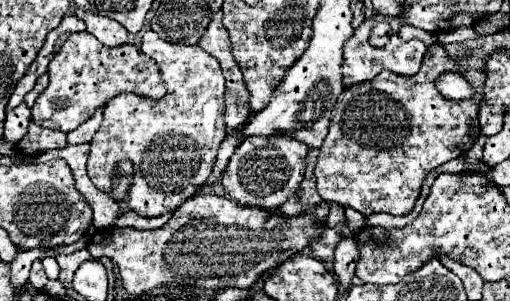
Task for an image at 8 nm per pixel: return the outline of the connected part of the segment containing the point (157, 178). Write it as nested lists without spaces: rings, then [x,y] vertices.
[[[147,31],[139,49],[159,65],[167,93],[157,101],[133,93],[111,97],[103,109],[103,123],[91,141],[87,173],[97,189],[109,193],[113,165],[121,159],[133,161],[135,177],[125,201],[143,217],[159,217],[195,195],[213,171],[217,149],[227,135],[223,121],[225,77],[219,61],[199,45],[167,43],[155,31]]]

